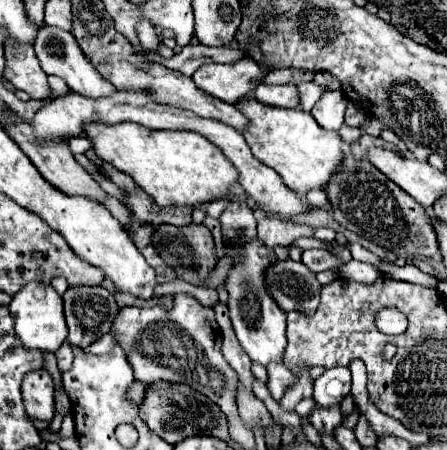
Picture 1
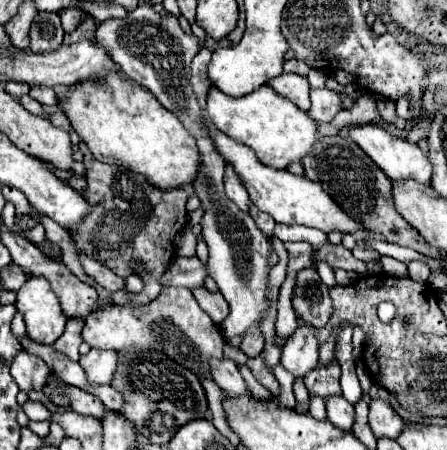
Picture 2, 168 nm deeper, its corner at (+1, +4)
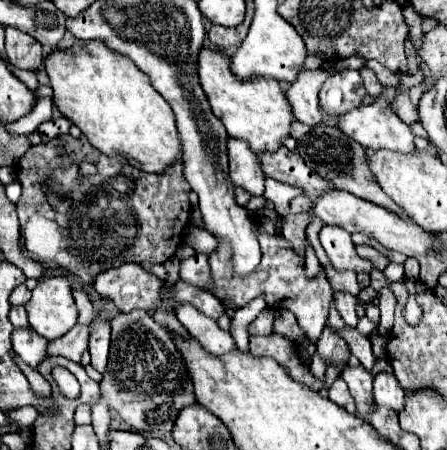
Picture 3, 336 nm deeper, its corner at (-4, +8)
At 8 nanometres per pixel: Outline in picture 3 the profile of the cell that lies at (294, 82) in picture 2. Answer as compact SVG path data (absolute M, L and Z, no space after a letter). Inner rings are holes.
M305 70L285 92L299 122L307 126L317 126L323 122L323 110L319 106L319 88L327 80L327 72Z

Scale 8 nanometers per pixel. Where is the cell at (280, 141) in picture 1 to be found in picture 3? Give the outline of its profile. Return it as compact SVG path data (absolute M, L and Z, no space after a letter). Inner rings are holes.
M215 48L199 50L197 74L213 114L223 122L229 136L243 138L253 152L263 152L263 150L273 152L283 144L281 140L289 136L293 112L275 78L253 76L241 80L231 72L229 56Z

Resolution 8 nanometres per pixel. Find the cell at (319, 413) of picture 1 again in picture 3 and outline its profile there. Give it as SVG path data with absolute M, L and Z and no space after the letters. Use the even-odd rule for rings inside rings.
M329 326L321 332L321 340L317 340L317 352L323 358L327 358L329 364L339 362L341 368L347 366L347 360L351 356L347 342L337 332L333 332Z

